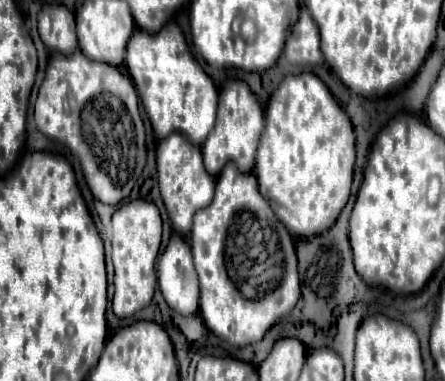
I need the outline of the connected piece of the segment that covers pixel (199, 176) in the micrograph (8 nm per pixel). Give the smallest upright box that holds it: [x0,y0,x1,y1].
[156,133,216,237]

